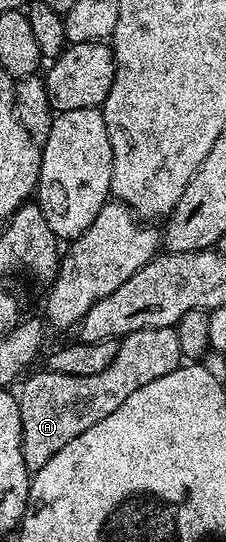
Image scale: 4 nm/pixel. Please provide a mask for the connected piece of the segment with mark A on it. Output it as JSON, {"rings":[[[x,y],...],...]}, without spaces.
{"rings":[[[158,327],[134,331],[130,336],[123,338],[118,347],[118,355],[114,355],[114,363],[110,363],[106,371],[98,371],[98,375],[79,377],[79,375],[43,371],[44,373],[33,372],[25,376],[18,389],[18,400],[22,415],[22,459],[28,470],[35,471],[50,463],[50,459],[54,459],[54,455],[58,455],[58,451],[62,451],[66,443],[70,443],[70,439],[78,439],[78,435],[82,435],[86,427],[94,427],[98,419],[106,419],[106,415],[118,411],[118,407],[122,407],[123,401],[128,396],[134,395],[138,387],[146,387],[146,383],[154,383],[154,379],[162,379],[162,375],[170,375],[170,371],[177,369],[181,361],[175,328]]]}

